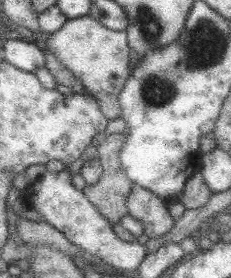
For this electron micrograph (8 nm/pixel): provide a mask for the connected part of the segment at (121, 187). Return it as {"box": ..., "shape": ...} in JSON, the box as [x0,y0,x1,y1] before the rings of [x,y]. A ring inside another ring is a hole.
{"box":[83,132,134,224],"shape":[[[123,132],[111,134],[97,147],[103,174],[98,183],[83,190],[87,199],[112,224],[119,223],[127,213],[126,199],[134,184],[122,169],[119,156],[126,136]]]}

